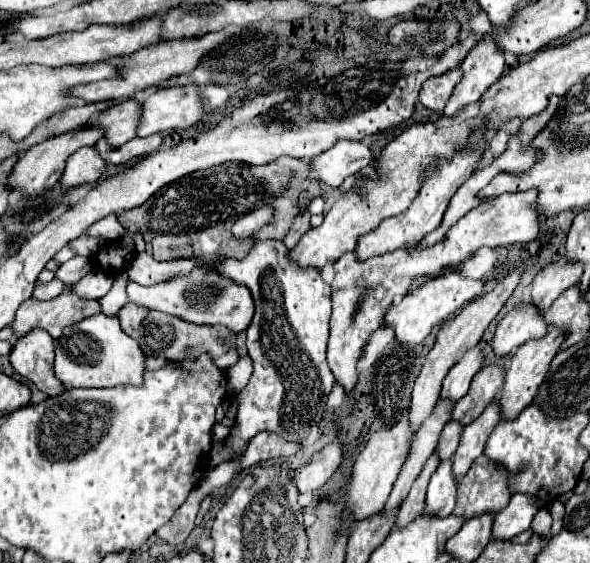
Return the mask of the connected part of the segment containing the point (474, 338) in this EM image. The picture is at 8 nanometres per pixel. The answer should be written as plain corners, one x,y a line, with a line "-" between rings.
513,267
509,271
509,275
505,279
501,279
493,291
473,299
471,303
467,303
463,307
461,313
457,313
453,319
445,321
437,333
437,339
435,339
435,345
433,349
427,353
425,357
425,365
419,373
419,377
415,379
415,387
413,387
413,397
411,397
411,409
409,409
409,419
411,419
411,425
413,429
417,431
419,429
419,423
423,423
423,419
427,419
427,413
431,413
431,407
435,405
435,401
439,399
439,393
441,393
441,383
447,375
447,371
453,367
453,363
459,359
459,355
463,353
463,349
467,347
473,347
481,341
481,335
483,331
487,329
487,325
497,317
499,309
503,307
503,303
511,297
511,293
515,291
517,283
521,281
521,271
517,267

